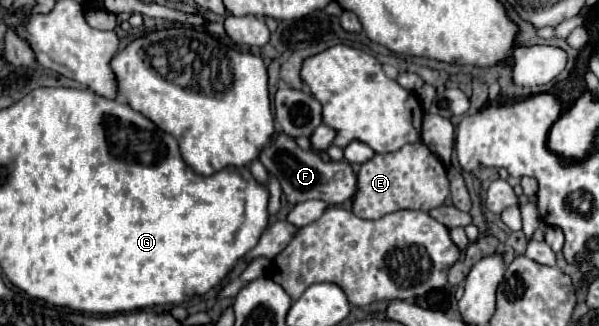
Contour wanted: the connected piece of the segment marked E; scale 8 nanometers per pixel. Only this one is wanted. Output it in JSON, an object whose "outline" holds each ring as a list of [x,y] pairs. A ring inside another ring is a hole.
{"outline":[[[421,141],[405,145],[403,149],[395,151],[395,153],[375,153],[369,161],[365,161],[357,173],[359,179],[359,191],[351,203],[351,211],[361,217],[361,219],[379,219],[387,213],[393,211],[401,211],[401,209],[411,209],[411,211],[425,211],[429,213],[433,207],[441,207],[445,203],[445,199],[449,197],[449,179],[447,179],[447,171],[445,165],[441,163],[441,159]]]}

